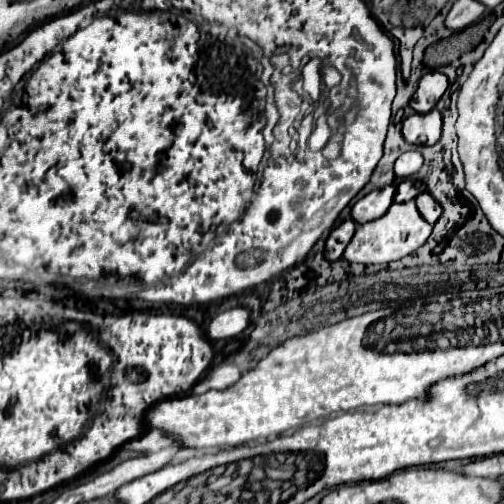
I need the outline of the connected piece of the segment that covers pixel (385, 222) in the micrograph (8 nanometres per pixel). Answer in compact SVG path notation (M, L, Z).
M409 200L403 204L393 202L391 208L381 218L357 226L357 232L355 232L353 240L349 242L343 256L350 263L385 264L393 262L413 254L419 246L423 246L427 242L427 238L431 236L431 230L433 230L433 226L423 220L423 216L419 214L419 210L415 206L415 200Z

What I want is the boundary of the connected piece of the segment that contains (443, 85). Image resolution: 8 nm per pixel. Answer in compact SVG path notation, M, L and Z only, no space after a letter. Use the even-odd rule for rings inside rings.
M427 72L421 76L417 92L411 98L411 108L415 112L429 112L435 108L435 104L439 102L439 98L443 96L443 92L447 90L449 80L445 74L441 72Z

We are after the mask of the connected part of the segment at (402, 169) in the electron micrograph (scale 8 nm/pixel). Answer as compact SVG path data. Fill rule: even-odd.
M417 150L411 152L403 152L397 160L395 160L395 174L399 178L409 178L413 176L419 168L423 166L423 156Z

